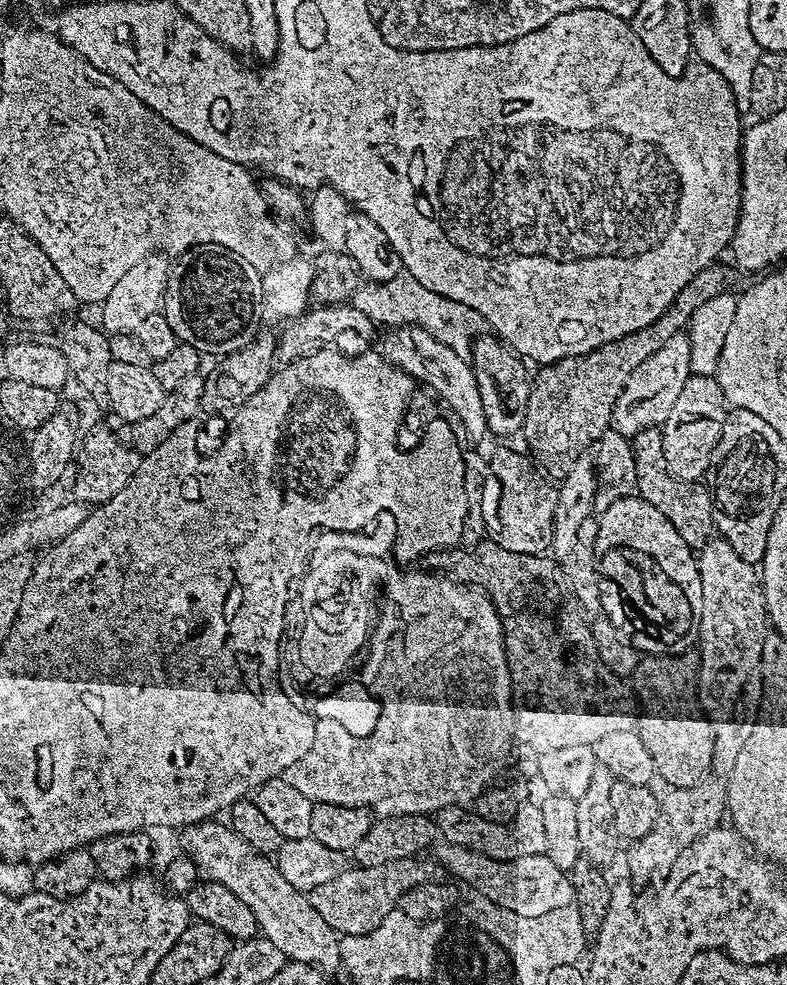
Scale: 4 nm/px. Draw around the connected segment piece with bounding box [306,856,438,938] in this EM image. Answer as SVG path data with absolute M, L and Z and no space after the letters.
M402 858L398 862L386 862L382 866L370 866L362 868L359 866L351 866L345 870L337 871L334 878L330 878L330 882L325 882L322 886L314 886L314 890L307 892L307 898L310 906L314 906L314 910L318 910L318 914L322 914L322 918L326 922L326 926L330 926L341 937L366 935L374 931L380 925L382 918L386 918L391 912L397 911L402 894L406 894L406 890L410 890L419 884L430 884L437 879L436 868L438 872L438 864L435 859Z

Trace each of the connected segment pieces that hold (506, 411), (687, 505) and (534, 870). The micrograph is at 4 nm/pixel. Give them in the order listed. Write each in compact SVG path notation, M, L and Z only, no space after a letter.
M483 334L471 342L470 363L487 431L492 436L512 436L515 432L517 435L524 426L530 383L530 372L524 369L525 361L515 355L503 340L492 334Z
M647 428L632 438L636 475L634 488L641 500L650 502L677 530L688 548L699 550L714 534L712 495L701 481L675 480L665 469L665 451L662 450L660 428Z
M441 843L435 852L435 859L442 865L443 871L445 868L453 876L449 876L453 881L461 885L469 884L478 895L484 896L480 898L488 904L505 913L513 912L514 915L521 916L524 922L554 910L568 908L573 903L574 897L567 871L561 865L552 862L546 855L495 860L486 854L478 854L468 848L445 843Z

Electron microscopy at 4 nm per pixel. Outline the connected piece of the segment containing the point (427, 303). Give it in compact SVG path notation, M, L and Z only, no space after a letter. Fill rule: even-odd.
M407 274L395 276L381 284L365 283L353 294L350 304L366 314L366 318L370 318L376 326L416 325L427 334L433 335L438 342L452 336L452 300L422 286L413 276Z

